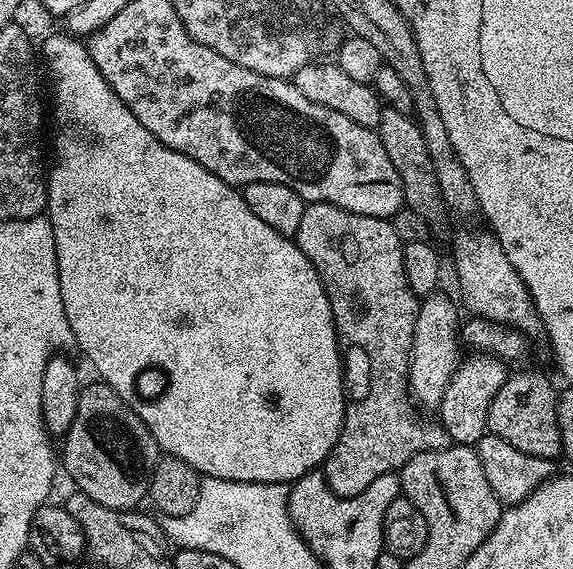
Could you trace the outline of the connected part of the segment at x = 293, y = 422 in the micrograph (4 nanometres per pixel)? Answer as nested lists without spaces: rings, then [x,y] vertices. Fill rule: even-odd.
[[[67,33],[53,35],[45,43],[45,55],[49,58],[49,79],[53,82],[53,123],[57,126],[57,136],[53,139],[53,151],[57,156],[53,159],[54,167],[50,166],[47,171],[47,197],[49,198],[47,218],[51,221],[55,233],[55,249],[57,250],[57,264],[59,265],[59,289],[63,293],[63,309],[67,313],[67,325],[71,325],[76,350],[81,350],[89,358],[90,365],[101,374],[98,375],[100,382],[105,383],[111,389],[115,389],[115,393],[119,393],[119,397],[125,404],[147,425],[147,429],[155,437],[158,448],[166,455],[174,455],[187,461],[187,465],[195,468],[198,475],[202,477],[239,481],[240,483],[292,484],[293,480],[303,477],[307,472],[318,470],[324,464],[325,458],[331,453],[331,449],[341,432],[343,417],[345,416],[345,376],[343,374],[341,349],[337,345],[337,330],[333,324],[331,301],[327,297],[325,286],[315,269],[315,265],[311,265],[311,261],[307,261],[307,257],[297,248],[296,242],[290,236],[271,229],[271,225],[266,225],[260,217],[255,217],[255,213],[251,213],[251,205],[247,205],[244,194],[238,188],[223,182],[219,177],[215,177],[215,173],[203,169],[203,165],[191,161],[191,157],[163,145],[153,136],[151,129],[143,129],[143,121],[139,121],[139,117],[135,117],[135,113],[131,113],[131,109],[127,109],[127,105],[123,105],[123,101],[119,101],[119,97],[113,92],[111,85],[107,85],[103,73],[99,73],[88,46],[80,38],[72,37]],[[148,367],[162,367],[169,374],[169,388],[158,399],[140,399],[137,396],[137,374],[147,370]]]

